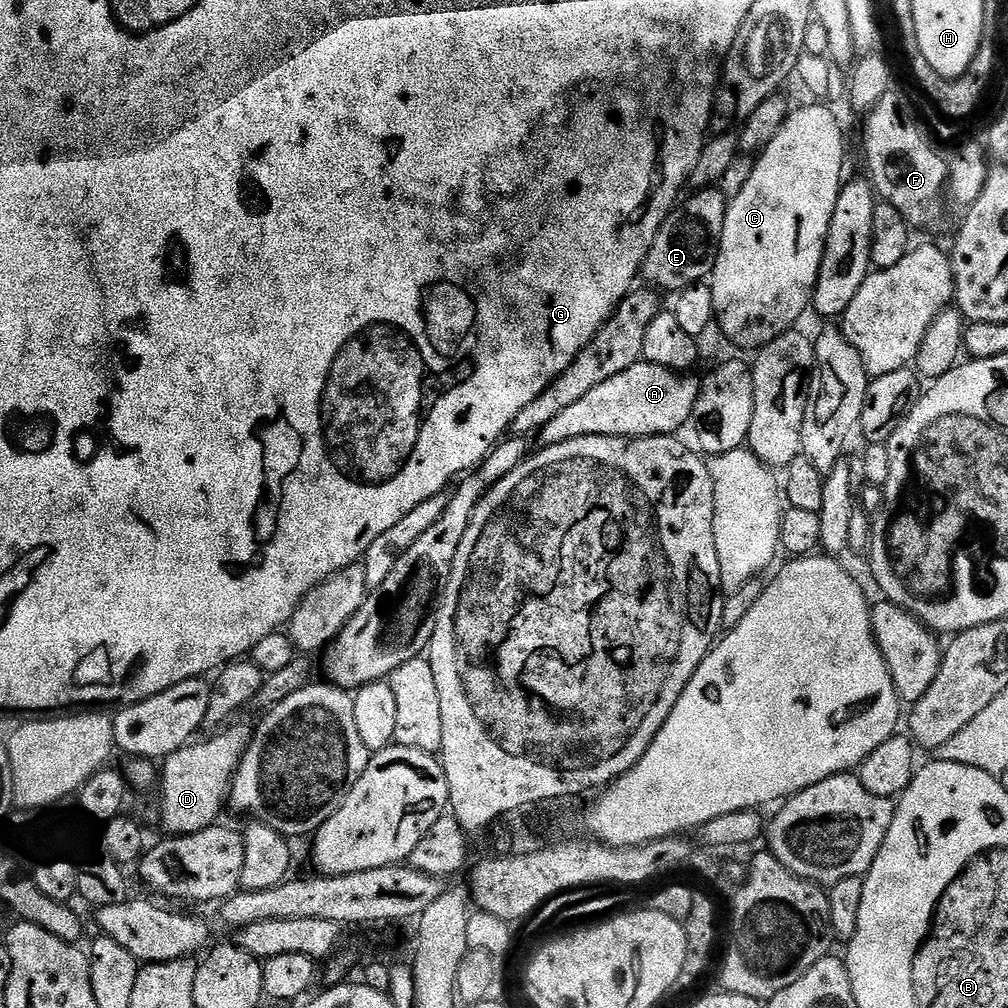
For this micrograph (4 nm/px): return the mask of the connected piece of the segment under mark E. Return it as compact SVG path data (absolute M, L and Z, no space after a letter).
M716 186L701 188L691 194L688 201L685 199L666 218L658 230L658 238L654 238L654 246L650 246L650 254L644 259L642 280L653 289L665 288L671 294L679 294L694 284L707 281L714 270L729 200Z

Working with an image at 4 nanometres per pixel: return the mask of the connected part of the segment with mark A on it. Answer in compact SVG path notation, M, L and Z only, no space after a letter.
M641 362L630 366L630 370L622 370L622 374L614 374L602 386L594 386L582 402L574 402L574 406L569 406L567 410L562 410L558 418L552 419L540 433L538 440L540 444L549 446L552 444L562 444L567 440L582 438L583 436L623 436L625 438L635 438L638 436L670 436L679 433L679 428L687 420L693 419L693 412L696 400L699 398L701 381L695 380L695 375L681 374L672 371L670 368L663 368L657 364Z

